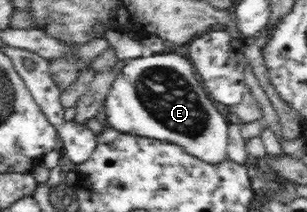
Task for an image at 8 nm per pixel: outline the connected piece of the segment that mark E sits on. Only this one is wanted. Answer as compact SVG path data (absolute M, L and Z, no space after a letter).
M147 55L120 64L117 75L105 101L105 120L107 125L121 132L153 138L182 147L189 155L198 157L209 165L221 165L227 161L229 145L229 122L221 114L210 96L195 76L196 69L191 60L183 55Z

